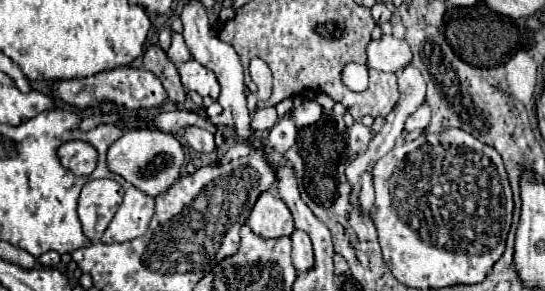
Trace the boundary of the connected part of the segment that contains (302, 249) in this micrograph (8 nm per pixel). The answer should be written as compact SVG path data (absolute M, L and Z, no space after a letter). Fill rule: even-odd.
M294 230L292 236L292 262L298 272L306 272L314 266L314 252L312 252L312 242L306 232Z

